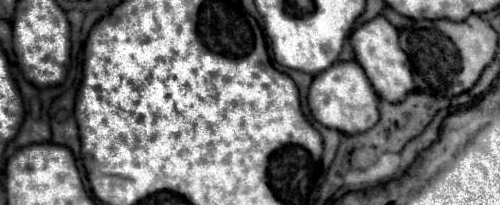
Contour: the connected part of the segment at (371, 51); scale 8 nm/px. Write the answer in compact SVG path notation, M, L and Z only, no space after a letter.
M377 16L371 22L357 28L351 36L351 44L353 44L353 50L355 50L357 62L363 66L363 70L365 70L369 82L373 84L375 92L379 94L379 98L393 104L393 102L401 102L409 92L415 90L409 58L399 48L399 32L397 32L395 26L391 26L387 22L385 16Z

